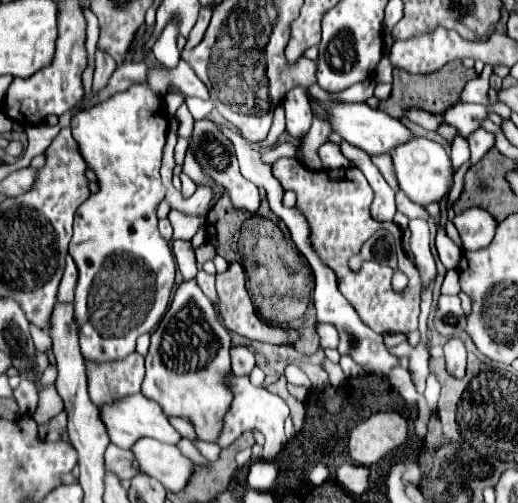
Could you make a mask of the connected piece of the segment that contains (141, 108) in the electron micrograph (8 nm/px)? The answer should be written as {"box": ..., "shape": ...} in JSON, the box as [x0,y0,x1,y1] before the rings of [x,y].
{"box":[69,82,177,362],"shape":[[[141,82],[71,118],[71,132],[79,154],[87,168],[95,172],[99,184],[99,192],[91,194],[89,200],[79,206],[73,222],[73,238],[69,244],[69,252],[79,268],[75,314],[79,322],[81,354],[91,362],[107,362],[131,354],[135,350],[135,340],[157,326],[171,300],[177,262],[169,242],[157,230],[157,206],[167,192],[159,176],[167,138],[165,134],[169,128],[167,106],[163,114],[161,104],[165,104],[165,100],[157,96],[147,82]]]}

